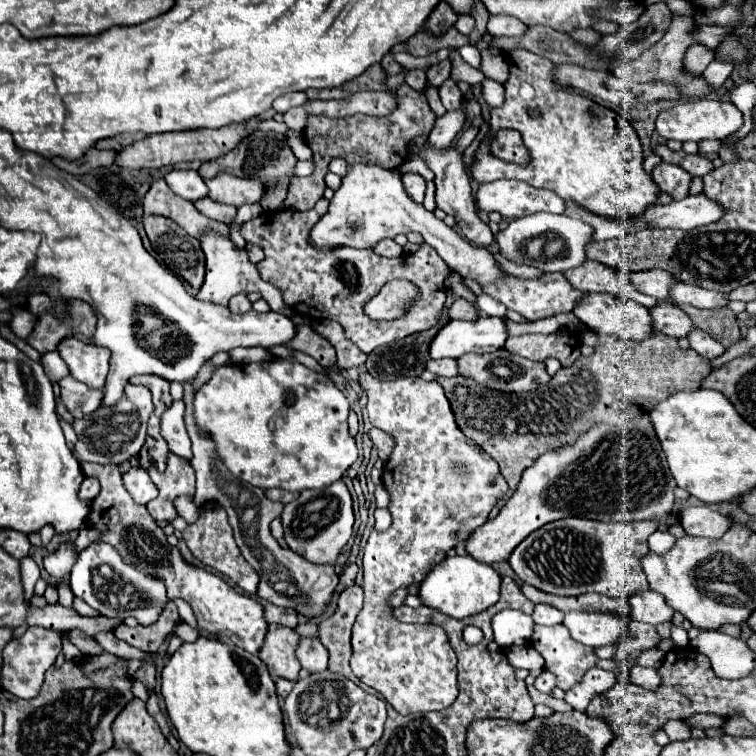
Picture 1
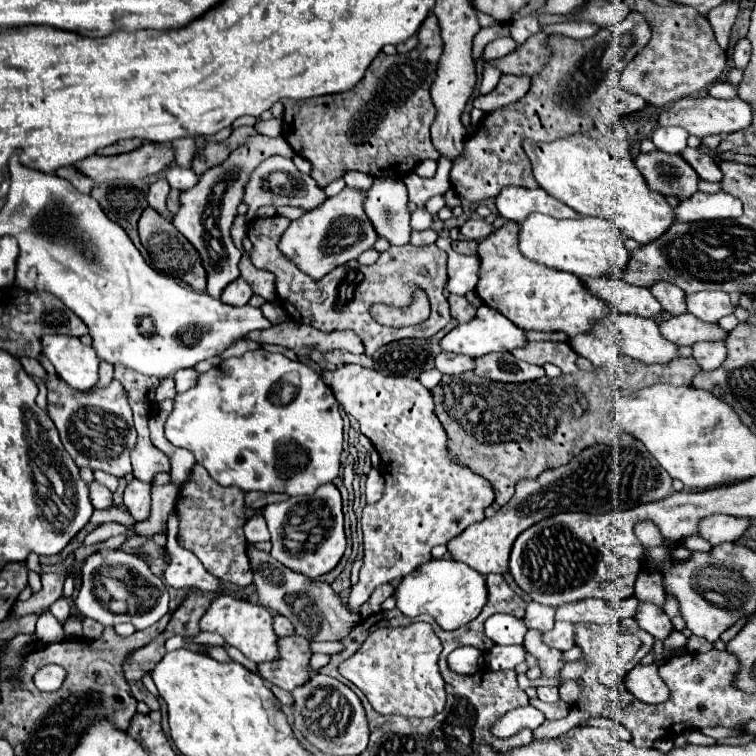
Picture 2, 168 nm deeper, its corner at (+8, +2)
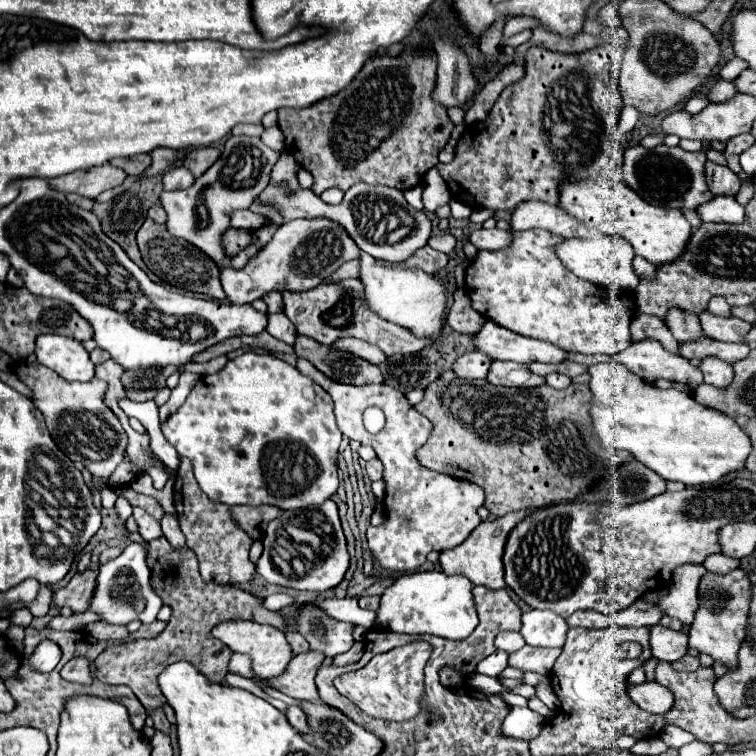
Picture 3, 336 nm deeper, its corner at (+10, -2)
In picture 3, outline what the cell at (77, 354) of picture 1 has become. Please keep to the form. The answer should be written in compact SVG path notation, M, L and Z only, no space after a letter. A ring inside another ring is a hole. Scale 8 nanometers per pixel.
M42 334L36 340L38 362L54 370L64 380L88 382L94 378L94 364L84 346L66 336Z

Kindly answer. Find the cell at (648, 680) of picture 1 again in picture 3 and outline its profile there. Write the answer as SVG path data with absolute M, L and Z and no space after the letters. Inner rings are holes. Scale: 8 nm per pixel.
M642 682L628 686L630 698L650 714L664 714L674 704L672 692L658 682Z

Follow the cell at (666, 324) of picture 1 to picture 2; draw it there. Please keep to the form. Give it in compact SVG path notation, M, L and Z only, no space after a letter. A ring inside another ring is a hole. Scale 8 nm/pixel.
M692 314L672 316L670 320L660 324L660 332L666 340L674 342L676 346L692 346L696 342L726 342L728 332L722 330L718 324L708 324L698 320Z

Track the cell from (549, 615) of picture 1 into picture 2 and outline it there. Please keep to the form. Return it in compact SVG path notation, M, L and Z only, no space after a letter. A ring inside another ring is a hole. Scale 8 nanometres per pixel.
M530 602L526 606L526 616L524 622L528 628L538 630L538 632L548 632L550 628L554 628L554 608L550 606L542 606L538 602Z

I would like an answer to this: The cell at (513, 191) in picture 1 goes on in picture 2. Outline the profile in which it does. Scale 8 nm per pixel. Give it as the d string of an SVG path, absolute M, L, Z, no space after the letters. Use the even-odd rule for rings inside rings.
M508 186L498 194L496 206L500 216L514 222L522 222L526 220L526 216L534 212L548 214L552 218L580 218L570 206L562 204L542 188L528 190L528 188Z

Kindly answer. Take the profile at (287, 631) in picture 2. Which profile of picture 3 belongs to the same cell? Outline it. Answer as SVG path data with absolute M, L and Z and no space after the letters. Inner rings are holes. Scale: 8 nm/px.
M288 630L286 632L286 640L288 640L288 644L290 644L290 648L292 648L294 654L296 652L308 652L310 650L308 648L308 642L298 632L294 632L294 630Z

